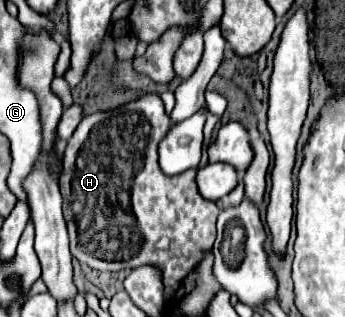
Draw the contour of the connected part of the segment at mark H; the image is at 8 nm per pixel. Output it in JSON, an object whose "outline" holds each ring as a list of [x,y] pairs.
{"outline":[[[157,94],[129,102],[113,112],[97,112],[81,120],[63,154],[63,172],[59,178],[63,194],[63,216],[67,220],[71,254],[93,270],[115,272],[137,268],[141,264],[161,264],[165,272],[165,298],[171,300],[179,288],[183,272],[193,268],[215,240],[215,220],[219,208],[197,192],[195,170],[177,176],[165,176],[159,168],[157,146],[171,126],[171,120]]]}

